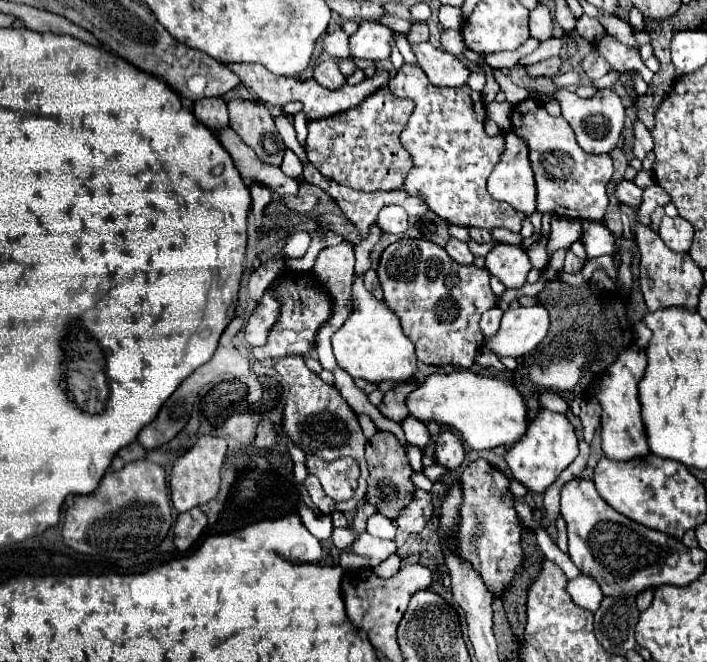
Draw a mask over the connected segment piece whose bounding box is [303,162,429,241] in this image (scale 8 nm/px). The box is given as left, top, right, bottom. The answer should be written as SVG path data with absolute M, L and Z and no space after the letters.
M305 162L303 164L303 178L309 182L309 184L315 184L315 186L319 186L319 188L323 188L337 204L339 204L339 208L347 214L347 218L359 228L359 241L363 241L367 238L369 227L375 220L377 220L377 214L379 214L379 210L383 208L383 206L389 206L389 204L397 204L397 206L401 206L401 208L405 208L405 212L409 214L409 216L417 216L417 214L425 214L429 208L427 208L427 204L421 200L421 198L415 198L415 196L409 196L405 190L389 190L389 192L385 192L385 190L375 190L375 192L361 192L361 190L353 190L353 188L345 188L345 186L341 186L341 184L337 184L337 182L333 182L333 180L329 180L329 178L325 178L323 174L319 174L319 170L313 166L313 164L309 164L309 162Z

